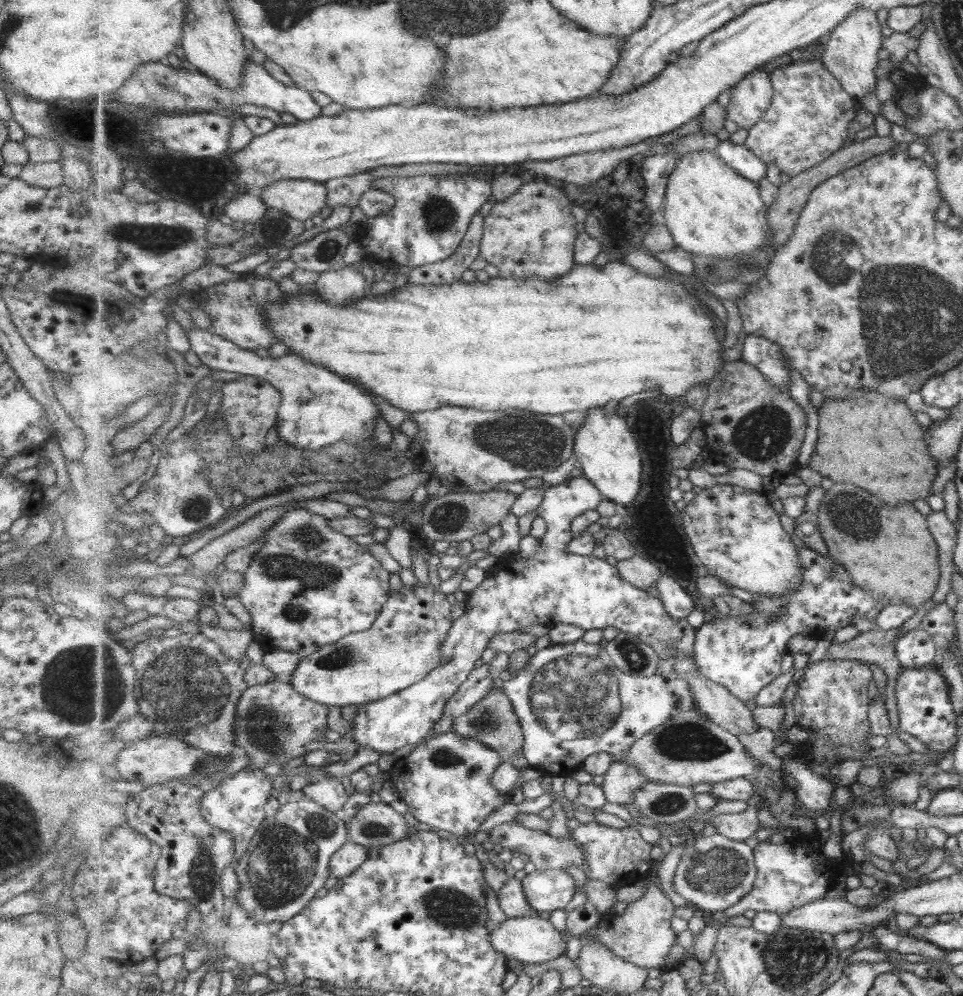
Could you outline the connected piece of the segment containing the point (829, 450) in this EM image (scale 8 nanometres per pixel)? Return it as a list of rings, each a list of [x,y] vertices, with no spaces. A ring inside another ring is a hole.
[[[854,390],[852,396],[823,399],[818,410],[819,438],[811,457],[811,470],[834,483],[853,482],[871,494],[889,498],[893,506],[897,502],[925,500],[933,494],[933,482],[937,482],[942,466],[932,458],[929,437],[904,400],[885,398],[876,390]],[[879,488],[883,490],[881,494]]]

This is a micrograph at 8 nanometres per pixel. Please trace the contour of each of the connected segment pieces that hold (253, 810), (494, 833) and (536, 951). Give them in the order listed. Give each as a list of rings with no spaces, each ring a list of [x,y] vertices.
[[[246,766],[230,779],[219,782],[211,791],[207,791],[202,800],[201,813],[205,820],[215,828],[232,832],[235,835],[235,858],[239,861],[247,852],[252,838],[262,827],[262,822],[270,815],[267,797],[278,781],[265,779],[261,769],[249,769]]]
[[[514,821],[495,825],[488,834],[489,838],[498,846],[508,848],[512,852],[516,851],[521,855],[529,855],[529,861],[540,870],[557,869],[565,871],[573,864],[578,864],[579,866],[586,864],[586,850],[581,845],[578,845],[578,842],[572,836],[560,839],[547,831],[526,828]]]
[[[538,914],[521,916],[519,918],[506,918],[497,927],[491,927],[492,943],[499,954],[511,960],[527,964],[545,964],[551,960],[565,955],[565,938],[549,919],[538,917]]]

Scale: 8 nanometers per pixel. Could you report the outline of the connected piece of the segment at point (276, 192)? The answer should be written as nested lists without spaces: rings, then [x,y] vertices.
[[[286,178],[266,186],[259,196],[268,207],[309,224],[310,218],[327,205],[328,188],[309,179]]]

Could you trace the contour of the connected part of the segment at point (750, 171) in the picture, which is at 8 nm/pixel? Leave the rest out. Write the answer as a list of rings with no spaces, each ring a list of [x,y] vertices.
[[[721,141],[715,151],[729,166],[739,171],[745,178],[753,182],[761,182],[767,176],[767,165],[744,143],[733,144],[730,141]]]

